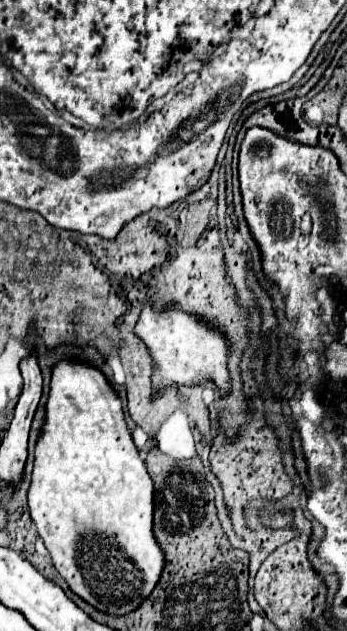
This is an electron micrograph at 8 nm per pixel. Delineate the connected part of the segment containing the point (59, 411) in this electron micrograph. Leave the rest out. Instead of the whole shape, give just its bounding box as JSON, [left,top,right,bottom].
[28,358,164,614]

